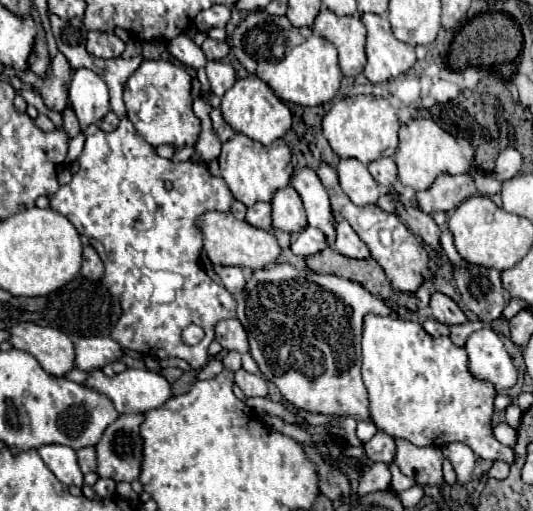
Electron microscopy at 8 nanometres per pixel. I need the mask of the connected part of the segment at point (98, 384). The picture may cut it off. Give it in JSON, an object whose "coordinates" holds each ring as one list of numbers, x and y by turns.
{"coordinates":[[91,369,91,371,87,371,87,379,81,385,111,399,119,413,133,413,133,411,145,413,145,411,151,411,151,409,163,405,171,397,167,379,161,377,159,373,143,371,143,369,127,369,127,371,113,375,113,377,107,377,101,369]]}

